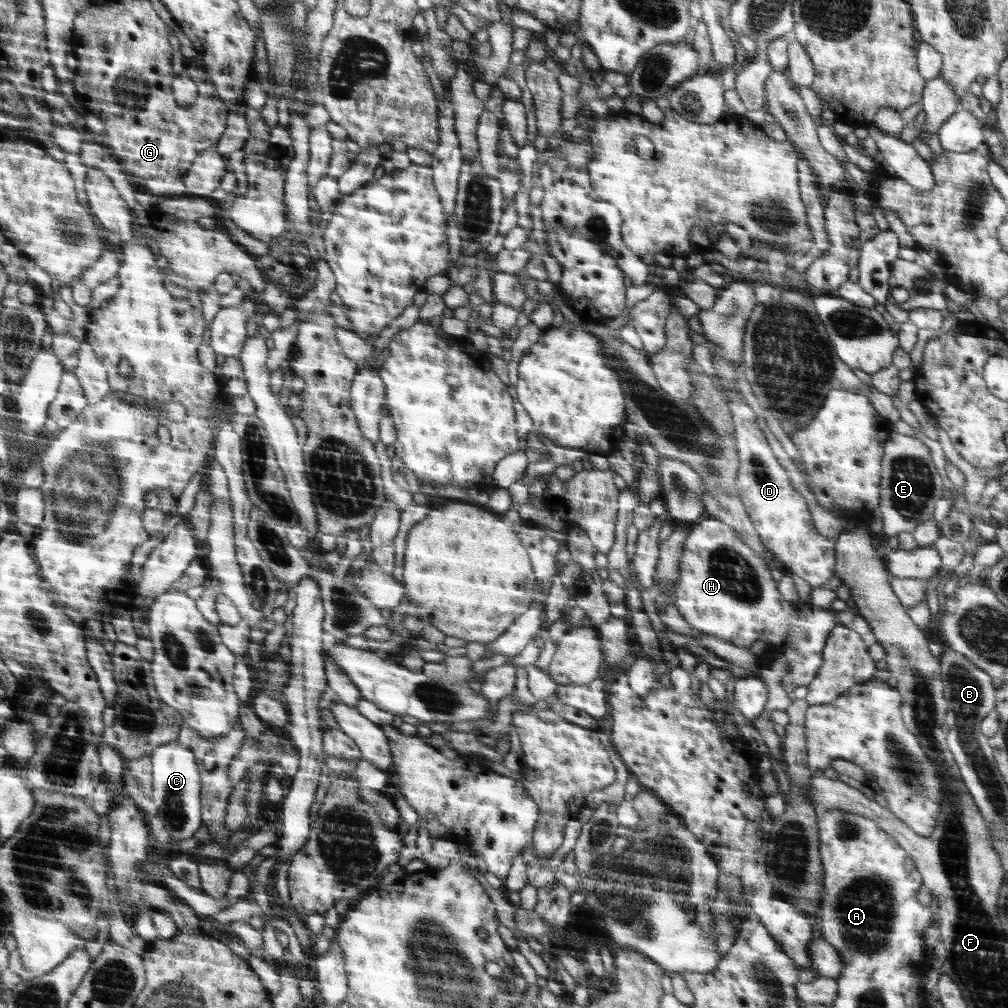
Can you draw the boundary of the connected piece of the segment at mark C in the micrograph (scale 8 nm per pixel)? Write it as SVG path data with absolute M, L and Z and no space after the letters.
M176 739L157 747L149 757L153 776L151 799L158 809L158 818L170 832L172 842L192 837L201 826L202 806L201 780L193 750Z

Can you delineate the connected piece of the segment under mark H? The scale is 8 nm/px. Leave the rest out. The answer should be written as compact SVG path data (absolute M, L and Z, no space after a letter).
M708 517L694 524L686 539L680 562L679 577L673 591L668 591L667 594L675 602L684 620L693 628L742 648L749 649L762 638L769 640L774 657L788 658L788 673L781 678L781 687L788 693L796 690L798 686L808 686L814 680L824 662L822 651L827 638L839 622L860 635L871 632L868 623L855 607L838 612L815 607L809 600L786 602L778 592L776 582L770 578L771 570L766 568L762 558L741 539L740 534L732 526L716 518Z

